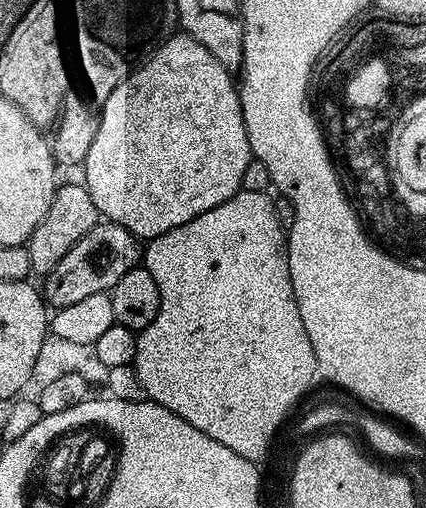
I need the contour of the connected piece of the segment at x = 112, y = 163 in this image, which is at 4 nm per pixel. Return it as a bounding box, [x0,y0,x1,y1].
[84,32,251,240]

